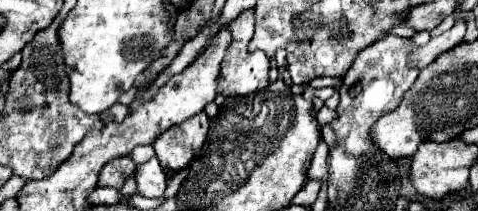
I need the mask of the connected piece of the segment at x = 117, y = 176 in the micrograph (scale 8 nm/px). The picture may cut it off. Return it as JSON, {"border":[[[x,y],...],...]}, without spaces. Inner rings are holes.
{"border":[[[131,156],[115,158],[115,160],[107,162],[107,164],[101,168],[97,186],[111,186],[111,188],[121,190],[123,184],[125,184],[125,180],[127,180],[129,176],[133,176],[133,174],[135,174],[135,162],[131,160]]]}

